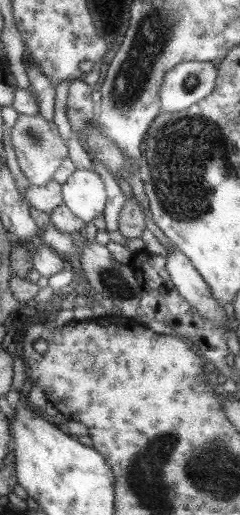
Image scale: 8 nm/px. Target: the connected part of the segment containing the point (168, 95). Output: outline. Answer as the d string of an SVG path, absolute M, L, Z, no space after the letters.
M185 61L168 71L160 91L163 113L175 113L195 106L216 88L216 63Z

